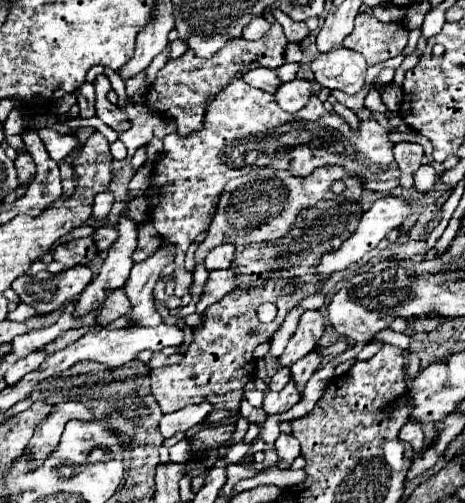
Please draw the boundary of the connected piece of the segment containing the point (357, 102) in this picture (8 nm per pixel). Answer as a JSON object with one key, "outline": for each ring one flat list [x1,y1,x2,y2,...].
{"outline":[[366,84,366,86,362,88,362,92,358,92,358,94,354,94,354,96,346,96,344,92,338,92,338,90,334,90,332,96,334,96,340,104,348,106,352,112,358,112,358,110,364,108,364,98,368,96,368,90,370,90,370,86]]}

